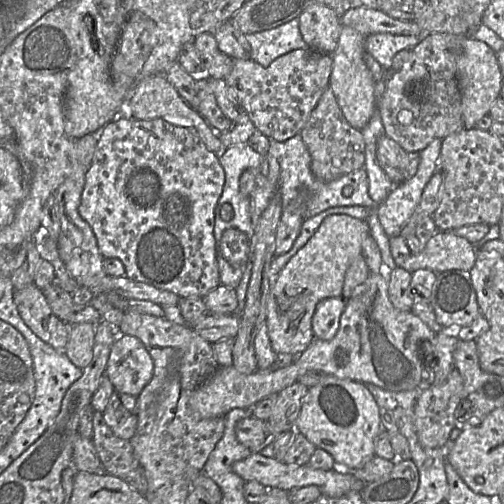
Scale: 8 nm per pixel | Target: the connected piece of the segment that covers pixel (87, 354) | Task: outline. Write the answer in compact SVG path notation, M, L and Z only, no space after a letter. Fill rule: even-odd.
M82 323L70 326L64 353L77 367L83 369L92 358L96 323Z

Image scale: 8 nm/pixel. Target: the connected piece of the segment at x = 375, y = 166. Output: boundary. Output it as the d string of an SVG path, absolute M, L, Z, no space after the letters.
M378 108L375 110L367 125L360 131L365 142L364 168L368 178L368 194L375 204L378 205L376 206L376 212L385 233L388 237L397 236L418 206L426 184L438 170L438 159L442 140L433 140L419 153L419 165L416 174L413 177L394 185L384 170L380 167L376 157L377 142L380 137L385 134Z

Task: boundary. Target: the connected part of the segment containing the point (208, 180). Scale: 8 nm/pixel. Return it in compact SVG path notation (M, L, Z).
M118 116L102 129L98 137L92 162L86 171L85 185L78 211L83 220L91 227L101 255L105 258L119 259L124 265L127 278L172 292L180 298L203 298L220 285L213 228L215 208L223 190L224 180L225 175L219 164L218 155L206 149L193 129L176 127L163 119L136 121Z

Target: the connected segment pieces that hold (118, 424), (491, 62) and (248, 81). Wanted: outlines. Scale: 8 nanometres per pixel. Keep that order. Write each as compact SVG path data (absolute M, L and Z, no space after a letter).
M114 389L102 414L105 423L116 436L129 440L135 434L138 422L136 405L137 397Z
M474 38L463 42L463 54L457 63L457 80L461 93L462 117L465 130L475 128L477 122L488 115L492 105L499 98L501 73L496 53L485 43Z
M295 50L279 57L267 68L262 68L252 60L232 61L232 69L224 79L228 90L246 112L255 129L269 140L284 142L300 134L309 116L316 107L324 91L329 87L333 61L331 56L314 50Z

